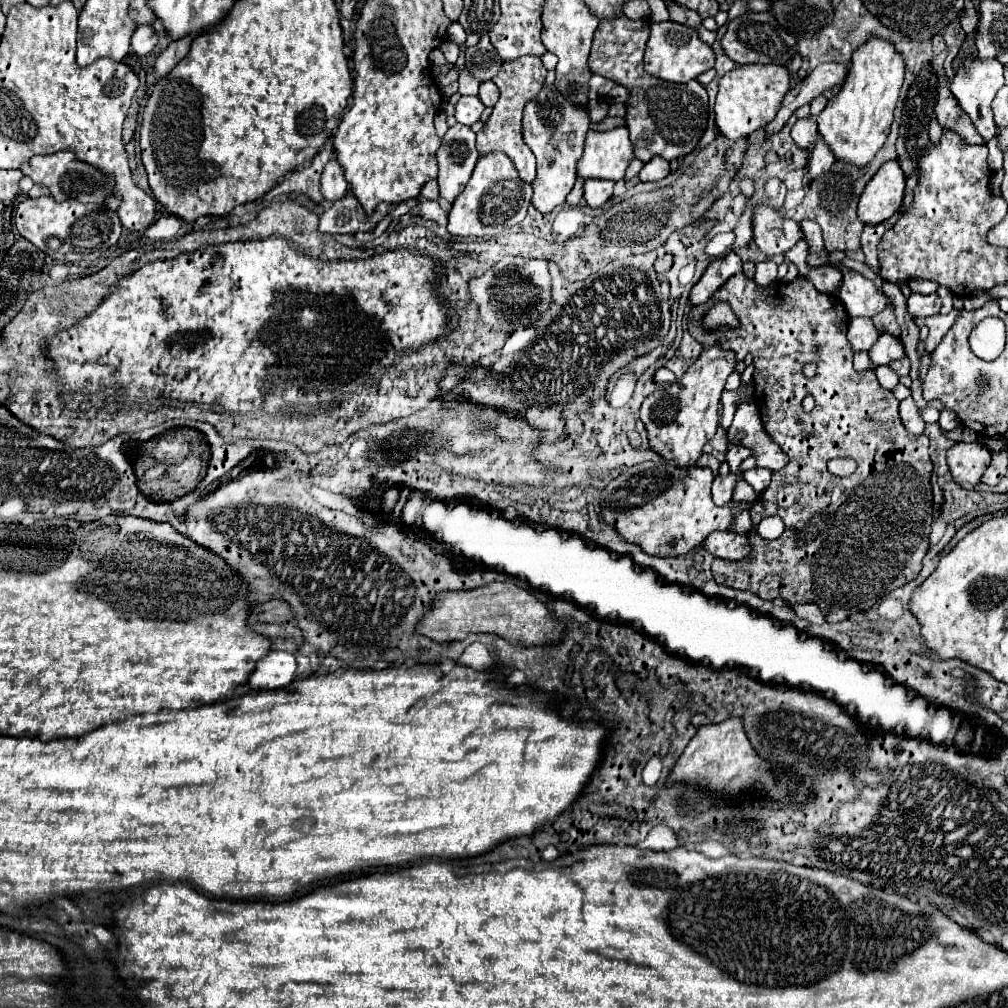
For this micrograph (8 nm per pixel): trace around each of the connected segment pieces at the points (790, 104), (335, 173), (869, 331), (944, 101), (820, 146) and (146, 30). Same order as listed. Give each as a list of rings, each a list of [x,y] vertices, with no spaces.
[[[821,63],[821,65],[817,65],[803,81],[799,81],[795,87],[791,87],[787,91],[787,95],[781,101],[781,107],[779,107],[777,115],[771,119],[771,123],[767,123],[763,127],[763,135],[759,135],[759,137],[761,139],[769,139],[775,133],[779,133],[781,127],[785,127],[789,117],[801,105],[811,103],[825,89],[829,89],[833,85],[841,85],[845,75],[847,75],[847,67],[841,65],[841,63]]]
[[[329,159],[329,163],[325,165],[323,173],[321,173],[321,193],[327,201],[333,199],[341,199],[341,195],[345,195],[347,191],[347,181],[343,175],[343,167],[337,163],[337,159]]]
[[[853,317],[847,327],[847,341],[851,343],[853,351],[869,351],[879,337],[873,321],[867,317]]]
[[[945,49],[939,55],[935,55],[931,61],[931,69],[937,75],[937,105],[935,105],[937,121],[943,129],[951,129],[951,131],[959,133],[965,139],[965,143],[981,145],[981,143],[985,143],[985,139],[977,133],[969,115],[959,107],[957,99],[949,91],[949,79],[947,79],[945,69],[943,69],[943,61],[947,55],[948,49]]]
[[[817,139],[817,143],[813,145],[813,157],[807,163],[809,177],[815,179],[817,175],[823,175],[825,171],[829,171],[829,167],[833,165],[833,161],[835,161],[835,155],[827,147],[827,143],[823,139]]]
[[[139,25],[137,31],[131,37],[131,49],[139,55],[145,57],[147,53],[151,53],[157,45],[157,35],[153,31],[151,25]]]

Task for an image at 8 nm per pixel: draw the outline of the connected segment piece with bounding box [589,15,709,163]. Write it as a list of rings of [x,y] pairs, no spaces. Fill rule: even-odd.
[[[623,15],[613,19],[605,19],[599,23],[589,55],[591,73],[603,75],[625,89],[629,89],[627,99],[627,115],[625,123],[631,133],[631,141],[635,147],[635,157],[647,163],[651,157],[663,157],[667,161],[681,159],[695,151],[709,117],[707,91],[701,83],[669,83],[659,77],[649,75],[643,69],[643,51],[649,39],[649,23],[639,19],[631,21]]]

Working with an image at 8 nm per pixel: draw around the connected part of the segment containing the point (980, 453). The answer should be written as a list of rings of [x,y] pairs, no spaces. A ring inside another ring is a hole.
[[[955,443],[947,451],[947,463],[955,483],[975,487],[991,463],[991,453],[981,443]]]

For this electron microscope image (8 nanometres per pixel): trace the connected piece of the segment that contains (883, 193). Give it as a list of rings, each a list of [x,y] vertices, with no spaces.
[[[887,161],[861,193],[857,217],[867,225],[879,225],[901,209],[905,175],[897,161]]]

